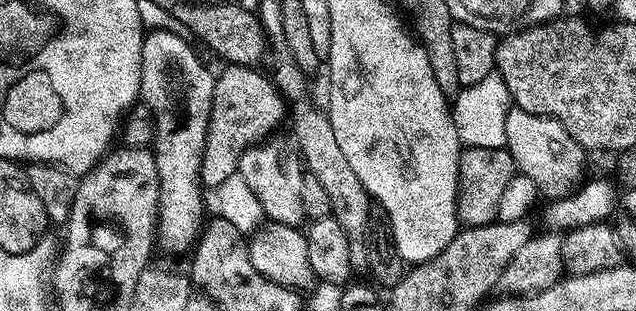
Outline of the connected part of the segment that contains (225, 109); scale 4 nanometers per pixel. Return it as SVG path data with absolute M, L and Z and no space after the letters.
M228 65L223 69L221 75L215 76L212 112L200 166L201 184L208 189L237 174L242 153L265 142L271 136L268 134L286 119L286 100L269 76L267 79L259 75L256 67Z

